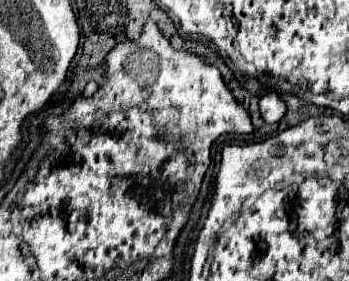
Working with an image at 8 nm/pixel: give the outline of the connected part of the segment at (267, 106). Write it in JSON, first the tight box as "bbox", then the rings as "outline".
{"bbox":[259,92,287,124],"outline":[[[267,92],[265,96],[261,96],[259,108],[261,108],[263,120],[269,124],[277,124],[285,116],[285,110],[287,110],[285,102],[281,100],[281,96],[277,92]]]}

